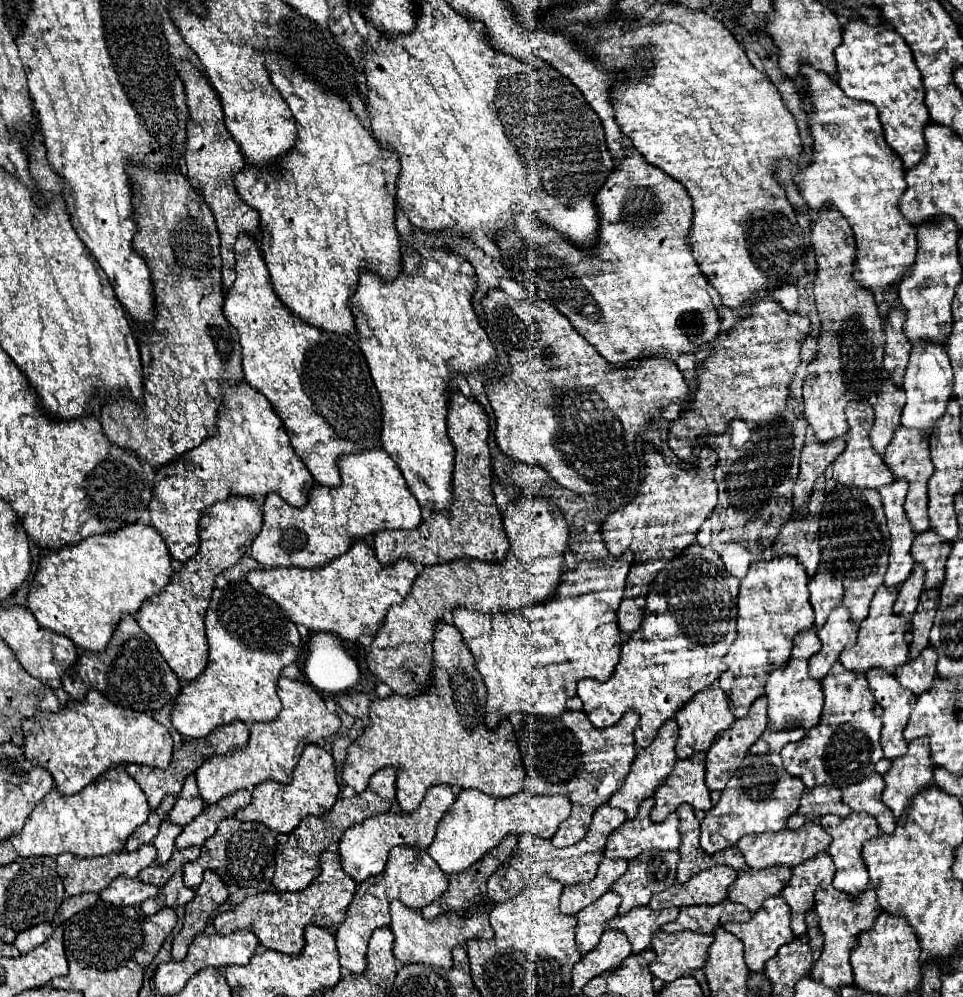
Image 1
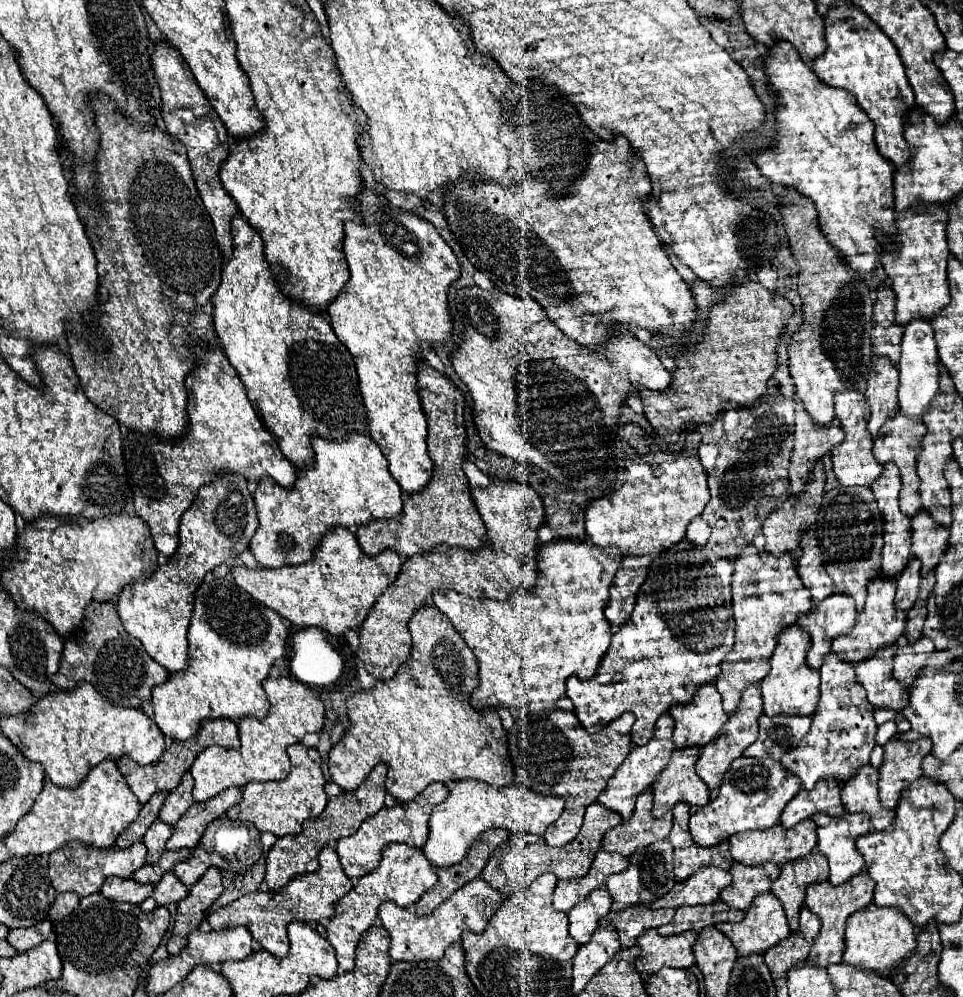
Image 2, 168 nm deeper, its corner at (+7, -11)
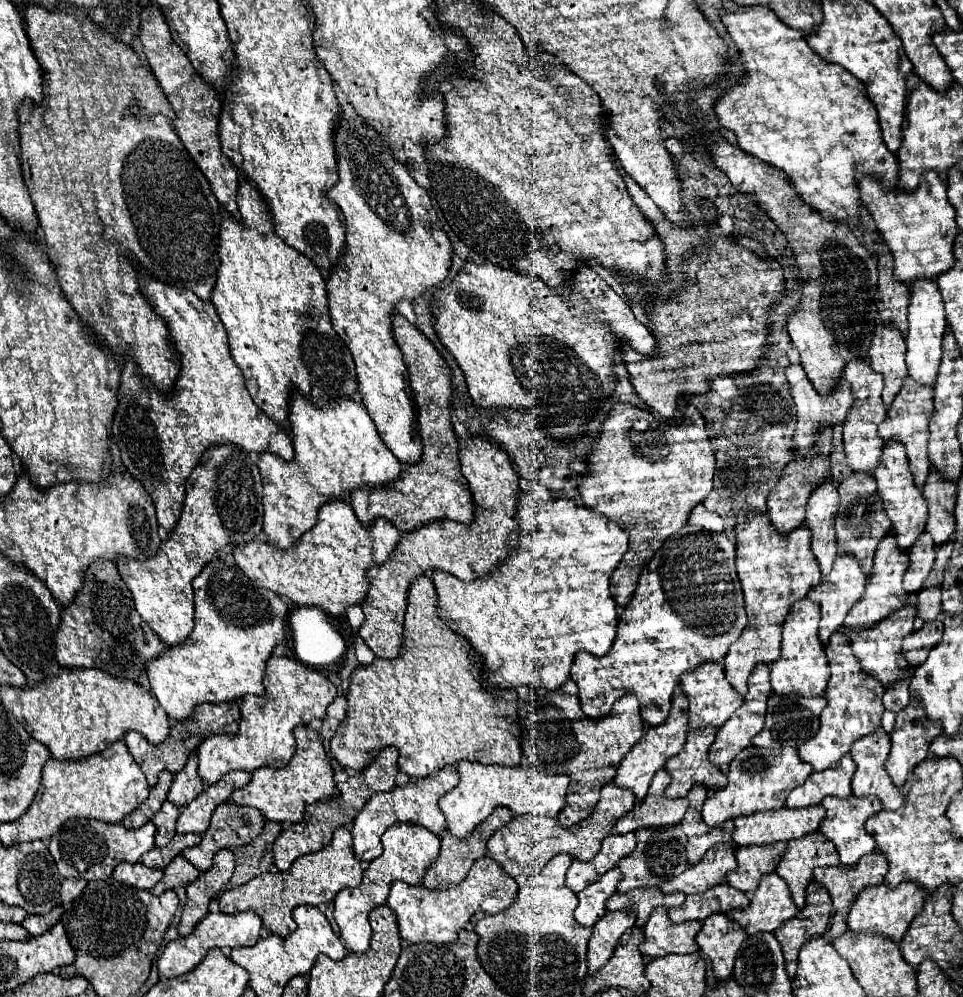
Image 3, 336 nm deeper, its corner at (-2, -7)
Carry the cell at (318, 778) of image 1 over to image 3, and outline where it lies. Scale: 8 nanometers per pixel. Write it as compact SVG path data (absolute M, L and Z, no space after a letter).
M296 727L296 753L288 767L284 769L270 769L260 767L252 773L252 781L244 787L232 793L232 801L236 805L248 805L256 807L266 819L276 823L300 823L306 807L330 799L334 795L334 781L332 781L332 767L330 759L326 757L324 745L320 735L312 727Z

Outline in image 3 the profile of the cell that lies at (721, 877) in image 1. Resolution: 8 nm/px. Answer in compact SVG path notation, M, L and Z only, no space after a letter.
M716 845L712 847L698 865L688 867L680 877L674 877L672 881L664 883L660 889L662 893L704 893L712 889L714 885L724 883L726 875L736 869L736 857L730 845Z

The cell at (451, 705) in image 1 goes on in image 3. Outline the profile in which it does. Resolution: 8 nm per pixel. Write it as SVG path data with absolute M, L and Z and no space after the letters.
M418 577L412 585L410 585L410 591L408 591L408 609L406 609L406 621L404 621L404 647L400 651L400 657L396 659L376 659L370 667L364 667L360 665L354 673L352 673L352 679L350 679L350 691L348 691L348 715L346 719L340 723L336 735L332 737L332 745L330 745L330 753L332 757L336 757L336 761L344 767L344 769L352 769L352 771L364 771L374 759L376 755L380 753L380 749L384 747L396 747L398 753L400 753L400 759L398 759L398 767L402 773L406 773L410 779L424 779L432 773L438 773L442 767L452 767L456 765L458 761L466 759L466 761L472 761L472 763L486 763L486 765L502 765L502 767L518 767L522 763L520 759L520 727L518 727L518 713L516 713L516 707L518 707L518 699L516 699L516 691L514 689L500 689L500 693L494 691L486 691L482 687L482 661L478 657L478 653L472 649L472 645L460 637L458 633L454 633L450 629L450 625L446 621L440 619L438 615L438 597L436 597L436 591L434 591L434 585L430 581L430 577Z

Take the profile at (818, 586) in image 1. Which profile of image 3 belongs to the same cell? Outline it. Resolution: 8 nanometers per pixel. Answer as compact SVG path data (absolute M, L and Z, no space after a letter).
M830 481L822 483L812 493L806 505L804 527L808 527L808 531L812 533L812 553L820 565L822 577L828 577L838 557L836 535L834 535L836 509L838 509L838 491Z

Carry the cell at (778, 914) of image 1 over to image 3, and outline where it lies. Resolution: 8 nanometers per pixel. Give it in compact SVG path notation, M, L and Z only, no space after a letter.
M776 873L766 875L748 909L740 909L740 911L730 911L728 915L738 921L748 935L760 933L760 931L776 931L778 925L784 925L784 921L792 919L798 913L788 885L782 881L782 877L778 877Z

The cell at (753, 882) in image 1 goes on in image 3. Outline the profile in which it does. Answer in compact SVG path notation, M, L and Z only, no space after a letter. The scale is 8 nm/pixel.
M784 843L738 849L736 851L738 867L726 875L728 885L736 887L742 893L754 893L760 879L776 869L784 851L786 851Z

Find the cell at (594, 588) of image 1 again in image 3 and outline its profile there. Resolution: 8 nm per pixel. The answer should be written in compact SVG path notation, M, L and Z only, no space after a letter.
M530 491L518 497L520 545L512 557L490 577L460 581L458 577L434 571L434 587L440 599L440 617L456 633L462 633L484 661L484 687L514 689L518 685L540 685L546 691L560 689L570 679L570 667L578 651L602 657L616 637L616 603L608 591L610 577L628 551L628 535L604 515L588 511L584 505L556 495L550 503L534 499Z

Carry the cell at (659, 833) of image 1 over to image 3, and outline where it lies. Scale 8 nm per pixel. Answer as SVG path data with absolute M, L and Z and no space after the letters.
M660 769L648 789L644 801L636 803L630 813L616 821L616 833L624 835L636 831L640 827L660 827L660 825L676 825L684 817L688 809L686 799L666 799L664 789L670 783L670 775L666 769Z

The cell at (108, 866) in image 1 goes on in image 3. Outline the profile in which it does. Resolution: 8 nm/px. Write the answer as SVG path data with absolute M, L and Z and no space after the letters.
M76 819L76 821L68 821L62 827L62 831L50 839L48 849L62 877L66 879L74 877L84 881L104 881L112 875L114 867L120 861L138 863L140 857L154 847L154 833L156 833L154 823L148 823L132 831L132 829L124 829L122 823L108 825L96 819Z

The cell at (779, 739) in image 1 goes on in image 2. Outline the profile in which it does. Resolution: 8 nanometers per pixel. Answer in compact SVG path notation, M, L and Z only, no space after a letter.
M777 715L759 717L759 737L745 749L743 755L757 759L779 759L783 753L795 749L811 727L811 717Z

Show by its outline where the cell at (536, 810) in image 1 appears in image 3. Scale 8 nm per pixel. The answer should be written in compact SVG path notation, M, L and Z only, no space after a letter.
M460 761L458 785L440 799L440 811L446 817L448 831L454 837L470 837L496 807L508 807L514 815L544 815L556 817L566 805L566 789L570 779L562 775L548 775L534 767L502 767Z

